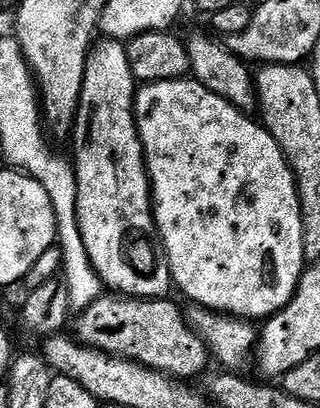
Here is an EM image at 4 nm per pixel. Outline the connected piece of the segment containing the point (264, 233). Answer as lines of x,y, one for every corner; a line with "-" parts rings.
191,77
171,79
161,83
146,83
136,93
136,128
144,146
144,160
148,163
148,178
152,181
152,201
156,217
156,229
160,236
168,267
172,271
175,290
181,291
188,299
196,302
200,309
218,311
222,315
234,315
237,319
249,321
267,320
278,314
295,296
300,276
304,274
304,226
300,212
300,194
296,188
296,178
274,137
263,122
252,120
251,114
240,111
232,103
218,97
208,87

